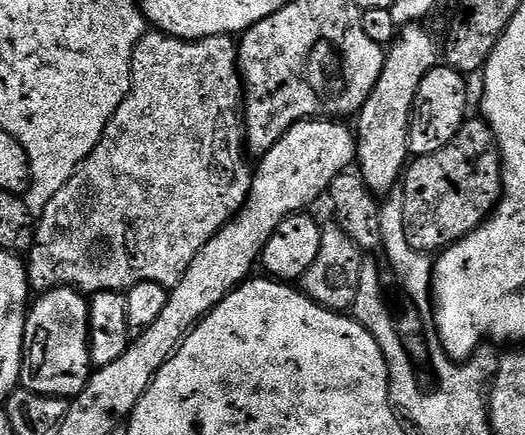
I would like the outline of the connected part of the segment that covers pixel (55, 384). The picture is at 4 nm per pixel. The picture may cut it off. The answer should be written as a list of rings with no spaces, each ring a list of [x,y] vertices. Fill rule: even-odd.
[[[51,288],[37,299],[26,313],[21,387],[45,396],[79,396],[92,375],[90,301],[77,288]]]

